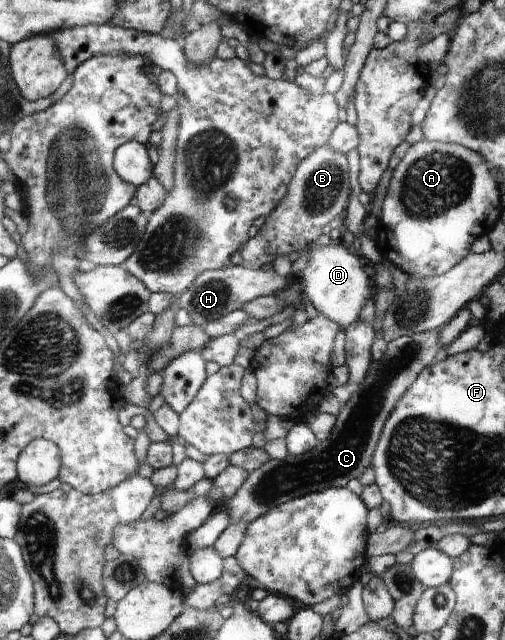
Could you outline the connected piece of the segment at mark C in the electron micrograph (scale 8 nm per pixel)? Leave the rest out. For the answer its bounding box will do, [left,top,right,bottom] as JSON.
[226,330,441,524]

